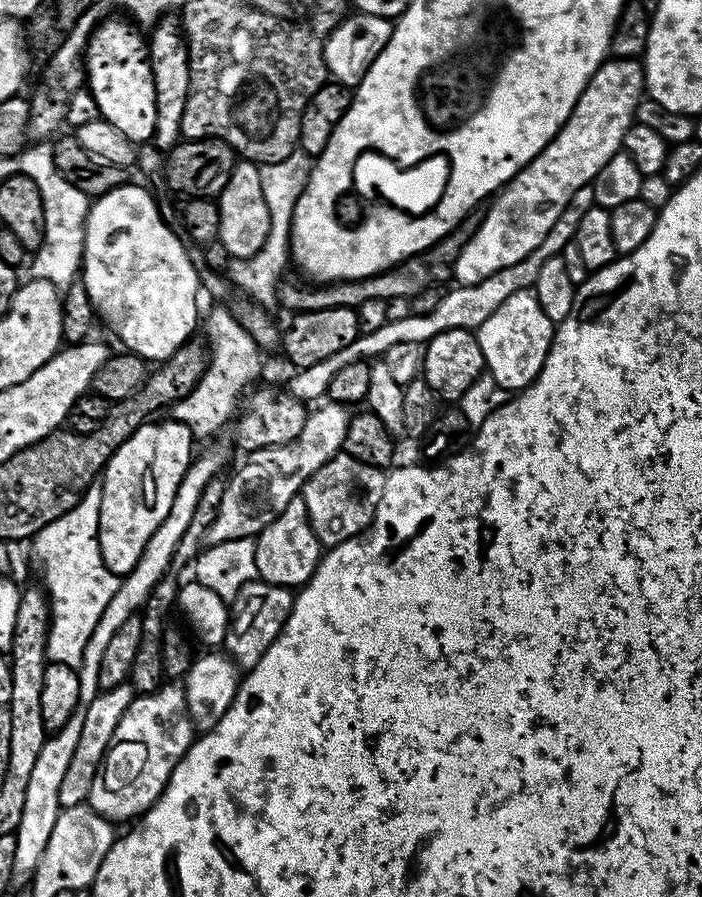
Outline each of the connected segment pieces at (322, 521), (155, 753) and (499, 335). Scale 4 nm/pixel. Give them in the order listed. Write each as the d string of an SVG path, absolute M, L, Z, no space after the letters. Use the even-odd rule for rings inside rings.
M341 450L303 481L302 495L306 502L308 520L321 545L341 544L361 535L371 526L372 519L376 517L378 502L382 502L382 492L376 492L376 496L372 496L368 488L363 488L360 480L356 480L356 468L366 466L367 463L351 451Z
M161 683L150 694L137 695L122 722L118 722L118 730L114 730L112 744L106 750L104 763L90 786L86 801L89 808L107 820L135 821L143 817L153 802L160 799L174 766L192 745L194 729L183 683L168 683ZM168 700L176 700L176 704Z
M523 288L518 294L510 294L486 322L474 332L478 346L482 346L482 358L487 375L500 388L509 388L512 394L533 384L546 362L546 354L552 345L554 321L546 318L546 310L538 302L535 291Z

